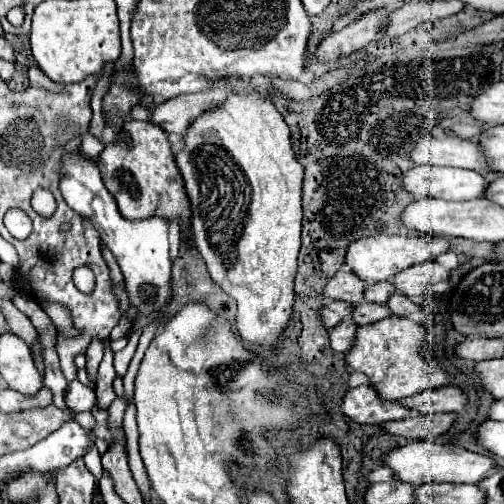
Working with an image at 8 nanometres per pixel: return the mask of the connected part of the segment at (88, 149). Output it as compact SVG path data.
M87 130L84 132L84 140L82 140L80 150L86 152L86 156L88 158L94 158L94 162L96 162L98 160L98 154L104 150L104 144L90 130Z

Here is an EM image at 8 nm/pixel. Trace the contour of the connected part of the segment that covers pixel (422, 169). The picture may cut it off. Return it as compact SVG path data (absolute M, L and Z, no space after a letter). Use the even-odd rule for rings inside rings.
M416 166L402 176L402 184L414 198L430 196L454 202L482 198L490 186L478 172L440 166Z

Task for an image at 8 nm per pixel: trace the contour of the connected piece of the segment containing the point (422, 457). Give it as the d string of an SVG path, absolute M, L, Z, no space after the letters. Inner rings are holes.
M418 440L402 448L392 450L384 456L384 464L390 466L402 482L420 486L428 482L458 482L458 484L478 484L496 470L496 462L486 454L476 454L456 444L436 444L430 440Z

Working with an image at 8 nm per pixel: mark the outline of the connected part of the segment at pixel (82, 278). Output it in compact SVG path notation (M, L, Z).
M80 266L80 268L74 270L74 284L82 294L92 294L94 292L96 278L94 278L94 272L90 270L90 266Z

